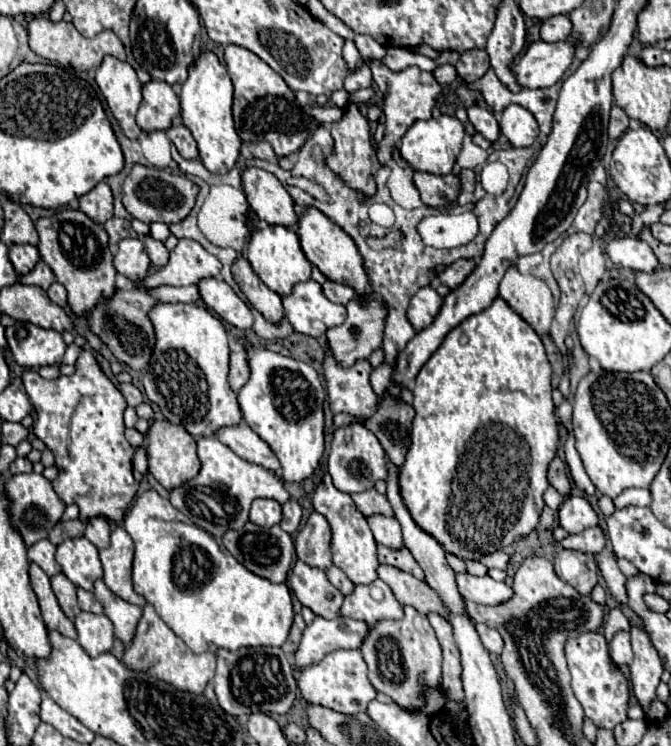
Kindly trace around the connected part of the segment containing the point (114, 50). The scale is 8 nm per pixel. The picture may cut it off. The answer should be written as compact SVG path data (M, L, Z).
M39 16L29 22L29 46L41 58L45 58L49 62L57 62L61 66L71 66L77 72L87 72L91 68L97 68L101 64L103 56L107 56L107 54L111 54L119 60L125 60L125 48L111 30L103 30L95 38L85 38L75 30L75 26L71 22L61 20L57 24L53 24L47 16Z

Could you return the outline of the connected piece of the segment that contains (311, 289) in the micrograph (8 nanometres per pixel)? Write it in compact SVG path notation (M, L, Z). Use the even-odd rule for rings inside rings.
M313 280L297 284L293 294L283 298L283 308L291 326L307 336L323 336L329 328L343 324L347 316L345 306L327 300Z

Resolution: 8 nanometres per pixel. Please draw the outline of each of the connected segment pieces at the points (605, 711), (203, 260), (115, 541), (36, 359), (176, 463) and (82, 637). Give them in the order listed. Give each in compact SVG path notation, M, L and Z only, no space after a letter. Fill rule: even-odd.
M587 632L577 638L569 638L565 642L565 656L571 672L571 688L575 698L581 702L585 716L595 722L599 728L615 728L619 722L627 718L627 702L629 702L629 682L621 670L611 668L607 642L601 632Z
M181 238L175 250L171 252L171 258L167 266L157 270L155 274L149 274L143 280L145 288L139 290L149 290L161 284L169 286L189 286L197 284L201 278L217 278L221 272L221 262L209 254L199 242Z
M115 526L111 532L111 546L105 550L99 550L101 564L105 570L103 582L109 586L111 592L115 592L119 598L145 606L143 596L139 596L133 590L131 582L131 564L133 564L133 540L123 530L123 526Z
M15 322L5 328L9 350L19 366L41 368L59 362L67 344L57 330L43 330L29 322Z
M155 420L147 432L147 458L149 458L149 472L155 476L155 480L171 490L187 480L195 478L199 472L199 458L197 458L197 442L183 426L175 426L167 420Z
M81 612L75 618L75 628L77 628L77 642L89 656L99 656L103 652L109 652L113 646L115 638L115 628L113 622L105 614L89 614Z

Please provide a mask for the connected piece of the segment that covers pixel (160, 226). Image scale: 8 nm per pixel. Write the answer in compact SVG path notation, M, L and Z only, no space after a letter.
M151 222L151 224L149 224L149 236L155 238L155 240L165 242L167 236L169 236L169 228L167 228L167 224L165 224L165 222Z

